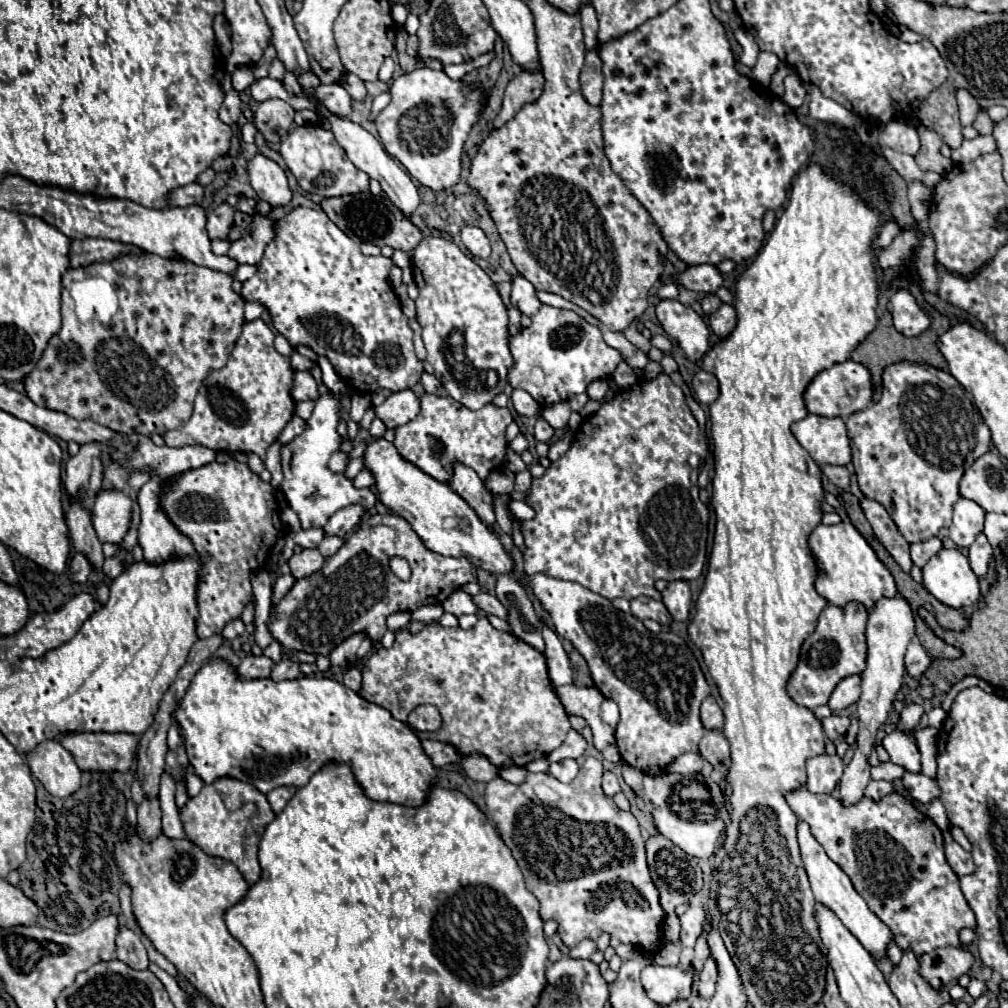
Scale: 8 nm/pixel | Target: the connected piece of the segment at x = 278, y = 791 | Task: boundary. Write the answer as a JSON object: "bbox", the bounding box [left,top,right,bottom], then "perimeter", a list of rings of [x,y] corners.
{"bbox":[267,788,293,814],"perimeter":[[[275,788],[275,790],[271,790],[269,794],[267,794],[267,800],[269,800],[269,804],[271,804],[271,808],[273,808],[273,812],[275,814],[279,814],[283,808],[285,808],[285,804],[291,800],[291,794],[293,790],[291,788]]]}

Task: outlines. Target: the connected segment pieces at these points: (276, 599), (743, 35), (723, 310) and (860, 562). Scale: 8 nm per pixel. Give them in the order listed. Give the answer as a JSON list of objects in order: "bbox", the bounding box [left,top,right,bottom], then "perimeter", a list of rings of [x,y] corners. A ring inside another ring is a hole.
[{"bbox":[271,576,293,606],"perimeter":[[[279,576],[277,578],[277,582],[273,586],[273,596],[271,596],[273,606],[277,606],[283,600],[283,596],[291,590],[291,586],[293,586],[293,576]]]},{"bbox":[734,28,759,68],"perimeter":[[[744,28],[736,29],[734,31],[734,36],[743,50],[738,61],[749,68],[753,68],[759,55],[759,47],[757,46],[755,39]]]},{"bbox":[709,304,737,338],"perimeter":[[[723,304],[717,312],[713,312],[709,316],[709,326],[715,332],[715,336],[719,336],[719,338],[727,338],[727,334],[731,334],[731,330],[735,330],[735,322],[737,322],[737,314],[731,304]]]},{"bbox":[809,522,897,612],"perimeter":[[[841,522],[835,526],[819,524],[809,536],[809,548],[819,570],[815,588],[829,604],[847,606],[847,602],[859,602],[871,612],[871,606],[875,606],[879,598],[895,598],[897,588],[893,576],[851,522]]]}]

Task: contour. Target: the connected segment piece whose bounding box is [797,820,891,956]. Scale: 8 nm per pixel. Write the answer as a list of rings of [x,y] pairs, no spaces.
[[[799,820],[797,824],[797,834],[799,834],[799,846],[801,846],[801,858],[803,858],[803,866],[805,872],[809,876],[811,882],[811,890],[815,894],[815,898],[825,904],[829,910],[833,910],[839,920],[845,924],[845,928],[871,952],[871,954],[885,954],[885,948],[891,940],[891,930],[869,910],[867,902],[855,892],[849,876],[827,856],[827,852],[821,848],[821,844],[815,840],[815,836],[811,834],[811,828],[807,826],[807,822]]]

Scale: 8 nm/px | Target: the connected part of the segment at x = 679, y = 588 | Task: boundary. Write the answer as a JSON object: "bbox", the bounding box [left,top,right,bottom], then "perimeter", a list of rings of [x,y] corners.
{"bbox":[661,580,691,622],"perimeter":[[[683,580],[669,582],[669,586],[661,594],[663,594],[663,604],[669,610],[671,618],[675,622],[687,622],[691,612],[691,590],[687,582]]]}

